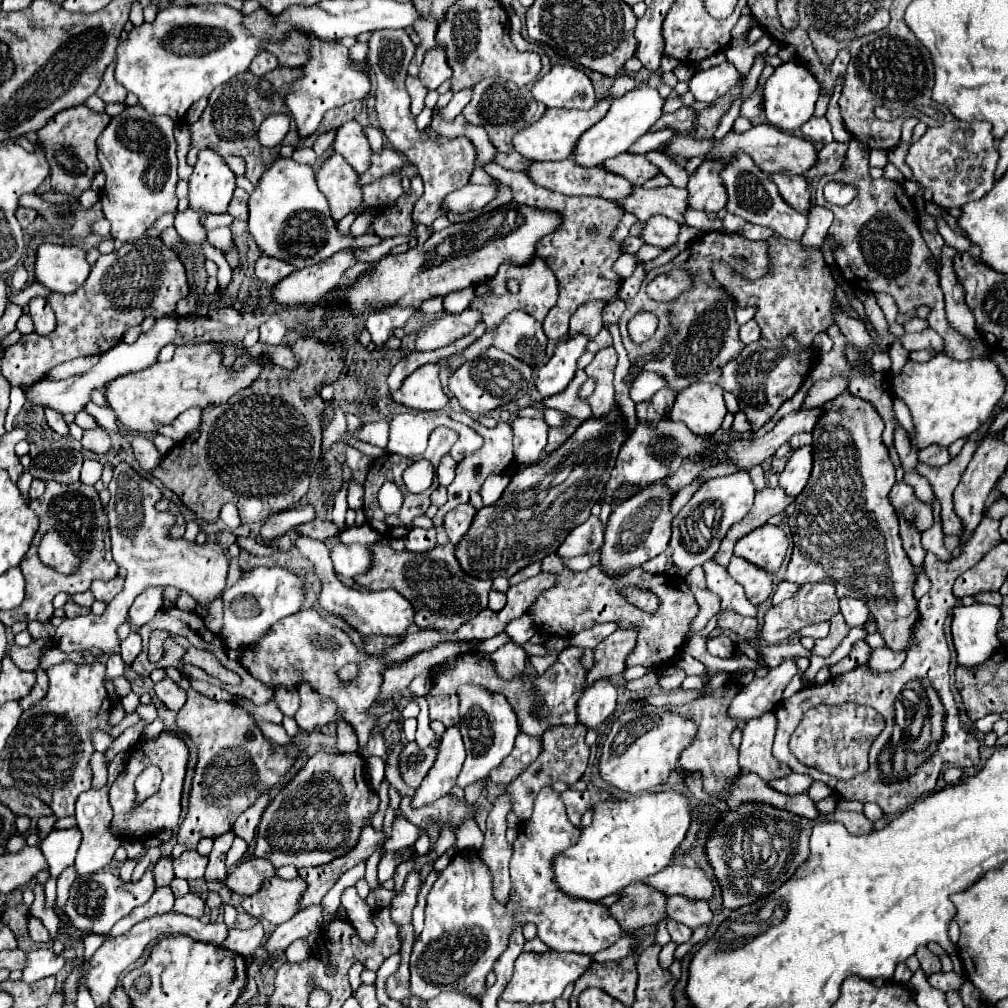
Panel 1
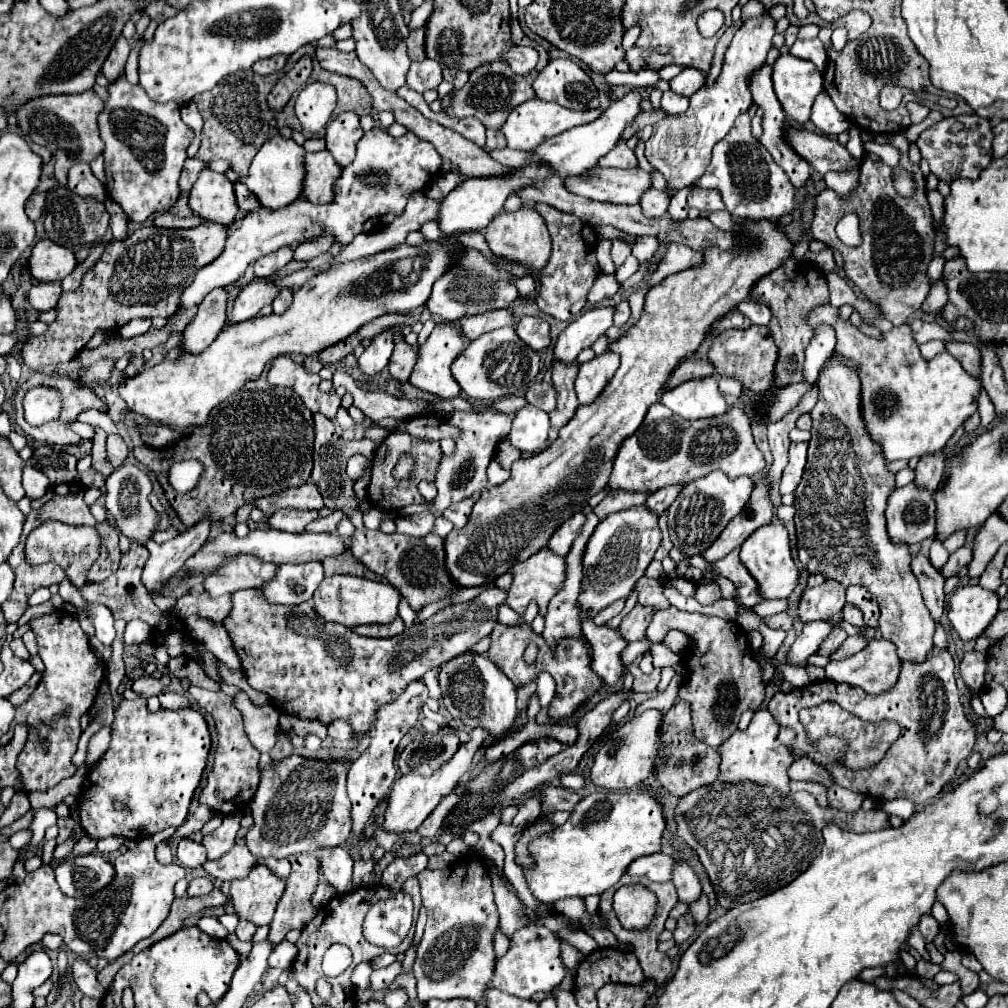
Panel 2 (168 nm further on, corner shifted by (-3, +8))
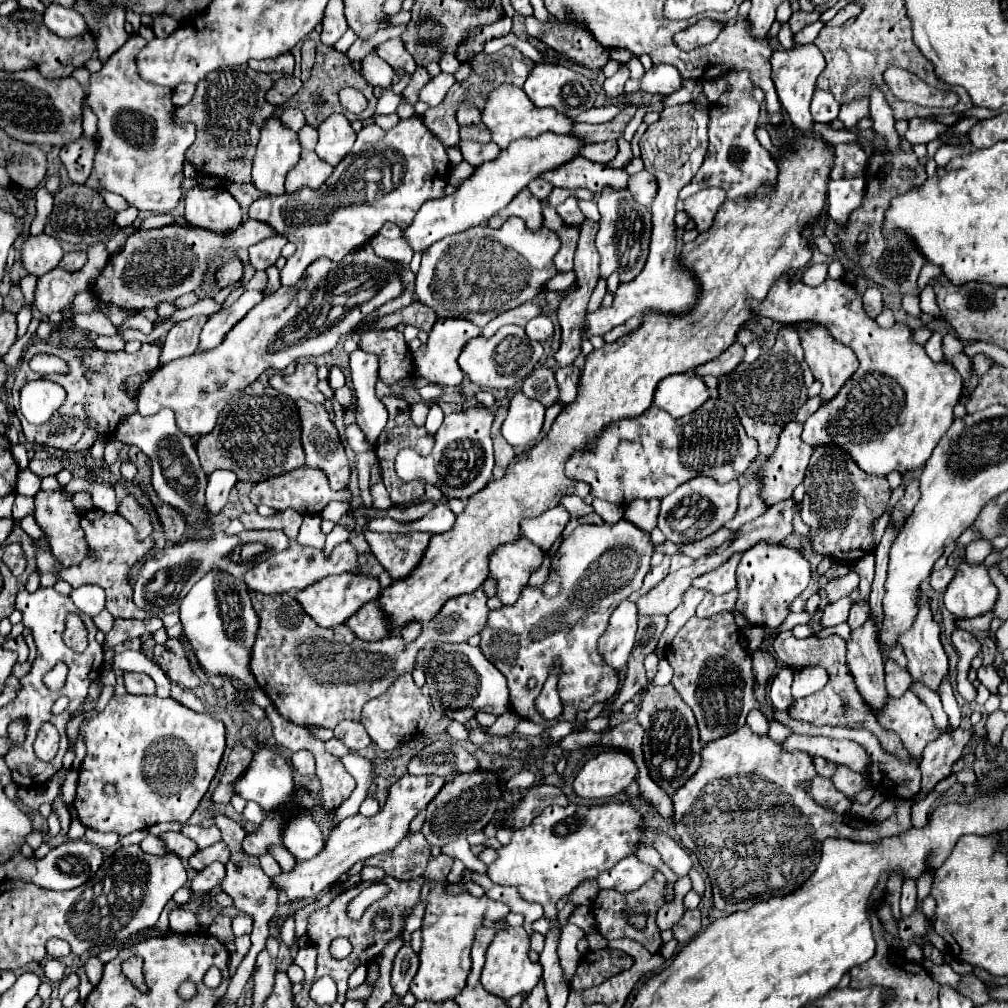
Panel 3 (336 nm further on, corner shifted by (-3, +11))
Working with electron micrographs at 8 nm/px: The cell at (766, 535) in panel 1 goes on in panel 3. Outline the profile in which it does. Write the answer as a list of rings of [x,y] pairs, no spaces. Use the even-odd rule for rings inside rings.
[[[756,543],[738,563],[738,611],[754,625],[778,627],[788,617],[788,603],[796,599],[810,581],[810,563],[796,549],[778,543]]]

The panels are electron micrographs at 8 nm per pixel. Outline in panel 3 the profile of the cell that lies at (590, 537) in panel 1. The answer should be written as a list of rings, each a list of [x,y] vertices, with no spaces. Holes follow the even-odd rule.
[[[558,505],[554,509],[548,509],[544,515],[536,519],[524,519],[522,535],[526,535],[538,547],[550,551],[568,521],[570,521],[570,513],[562,505]]]

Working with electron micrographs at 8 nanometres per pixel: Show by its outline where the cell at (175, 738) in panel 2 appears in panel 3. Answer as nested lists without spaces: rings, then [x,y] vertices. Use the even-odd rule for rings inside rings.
[[[124,695],[112,697],[104,711],[96,713],[88,725],[82,727],[88,753],[80,767],[78,779],[78,793],[74,799],[74,807],[78,811],[78,819],[84,827],[102,833],[118,833],[128,835],[138,829],[148,829],[156,823],[176,821],[186,823],[188,817],[198,807],[200,799],[204,797],[218,763],[222,759],[226,747],[226,735],[222,721],[210,717],[208,713],[196,713],[174,699],[160,699],[160,697],[138,697],[138,695]],[[106,783],[114,783],[118,789],[116,797],[106,797],[102,787]]]

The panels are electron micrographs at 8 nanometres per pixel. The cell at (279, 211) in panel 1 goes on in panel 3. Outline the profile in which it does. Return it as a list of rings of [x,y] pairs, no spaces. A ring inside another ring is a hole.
[[[266,119],[254,155],[252,183],[266,195],[284,195],[286,173],[300,159],[298,133],[284,127],[280,119]]]

